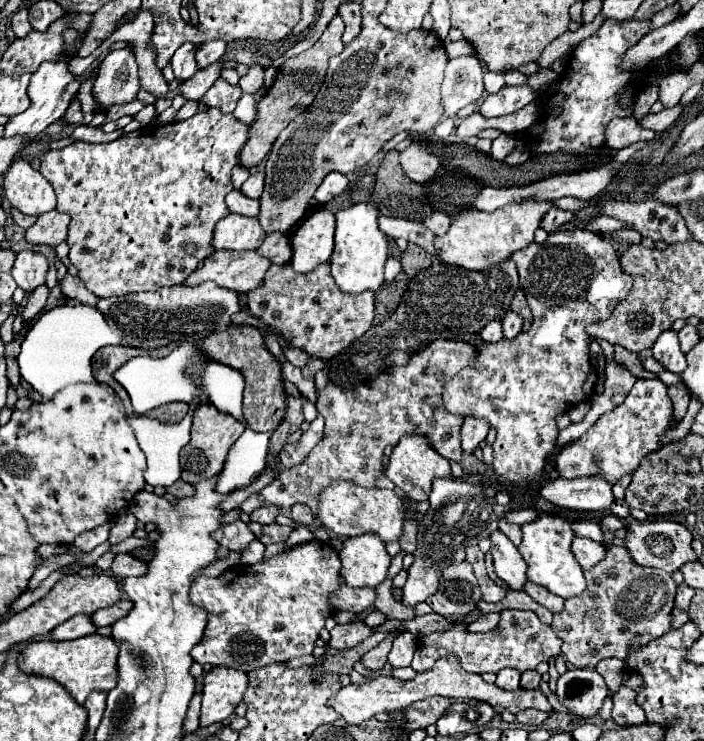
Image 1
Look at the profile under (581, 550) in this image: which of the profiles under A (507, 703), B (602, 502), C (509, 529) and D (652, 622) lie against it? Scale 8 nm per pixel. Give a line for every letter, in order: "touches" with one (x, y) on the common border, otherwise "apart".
A: apart
B: apart
C: apart
D: touches (598, 561)

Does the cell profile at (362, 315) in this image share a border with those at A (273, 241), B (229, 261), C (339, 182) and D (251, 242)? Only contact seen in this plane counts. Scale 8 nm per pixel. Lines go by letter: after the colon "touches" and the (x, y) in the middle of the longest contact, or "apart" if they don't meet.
A: touches (280, 264)
B: touches (262, 281)
C: apart
D: apart

